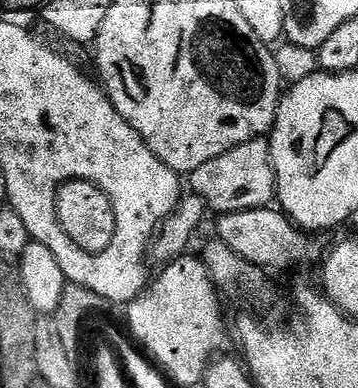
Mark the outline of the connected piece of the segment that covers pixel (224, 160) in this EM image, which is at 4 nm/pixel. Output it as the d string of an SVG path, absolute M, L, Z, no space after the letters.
M256 137L254 141L248 141L219 155L219 159L211 163L203 163L203 167L188 174L187 185L217 215L266 208L277 192L277 176L273 174L273 156L268 140Z

